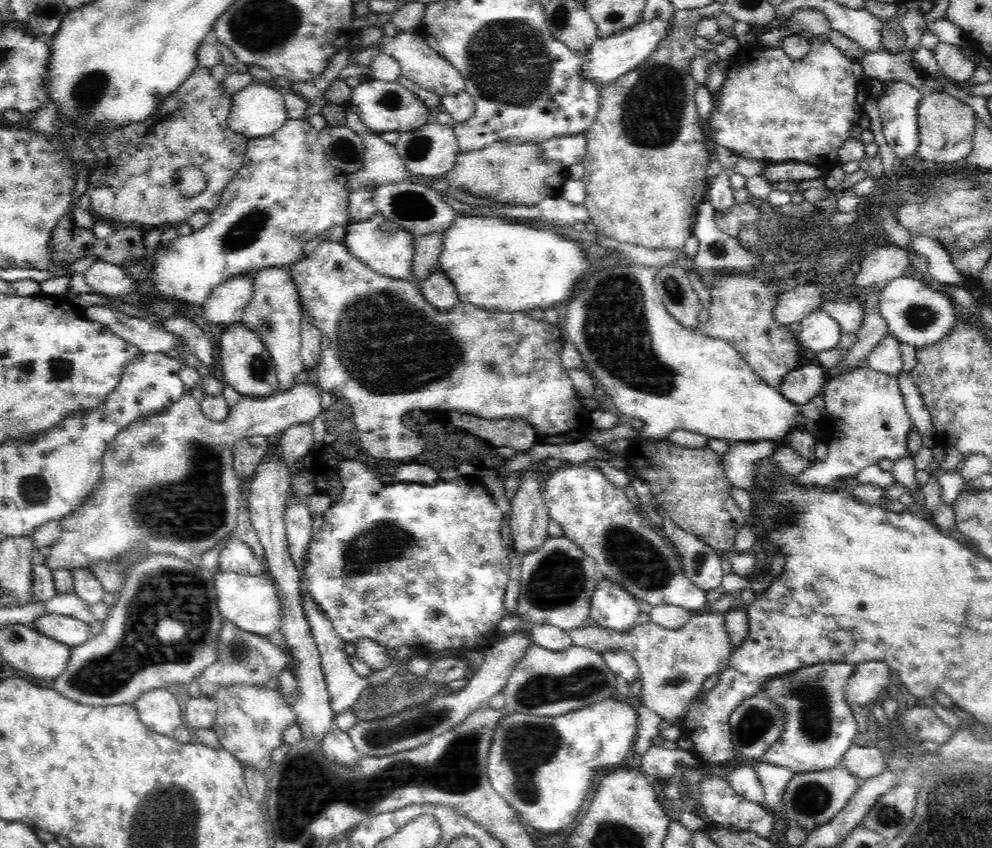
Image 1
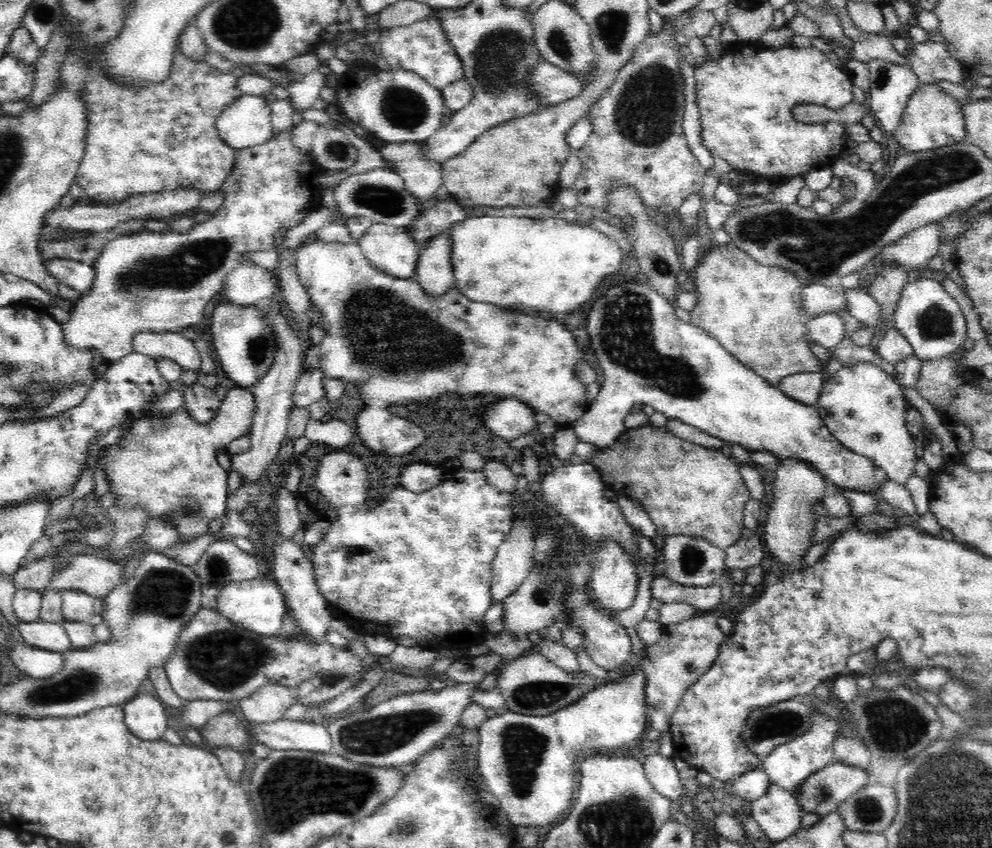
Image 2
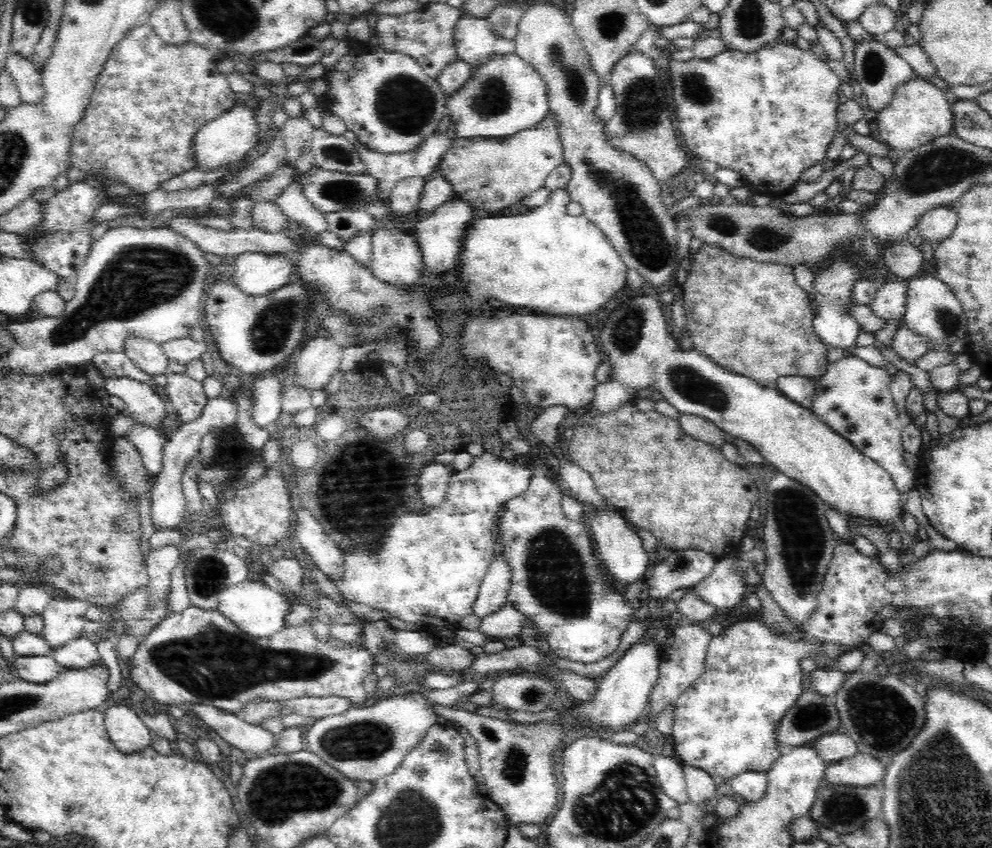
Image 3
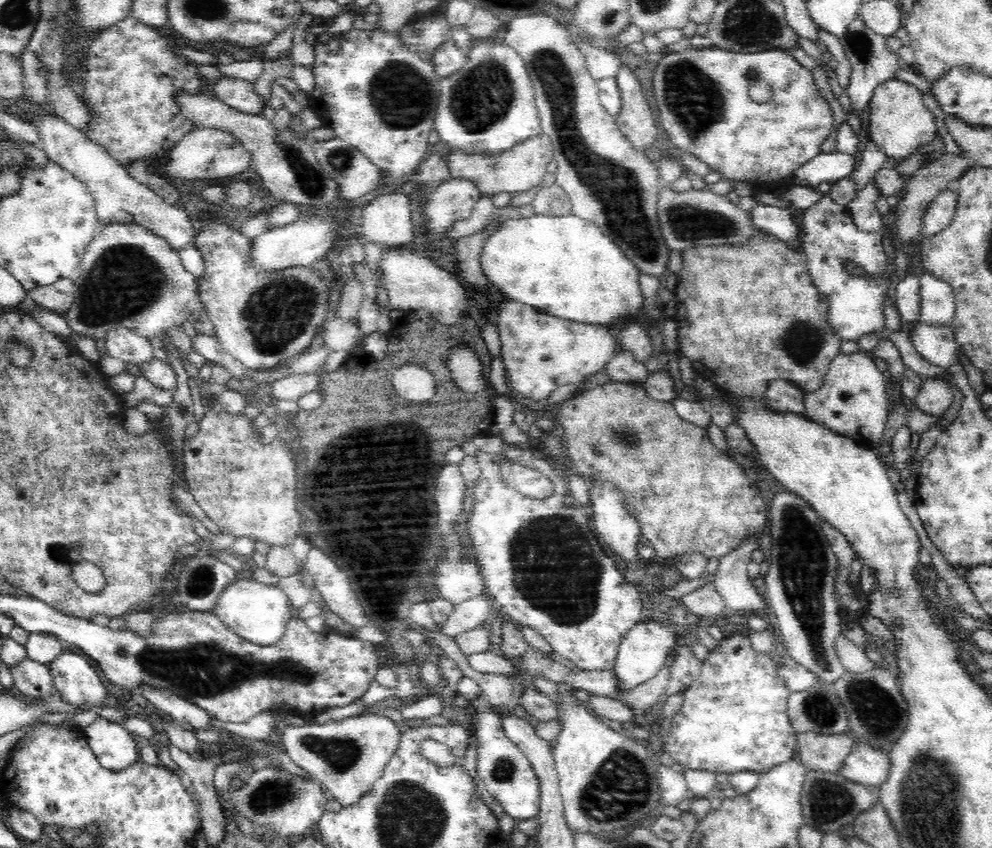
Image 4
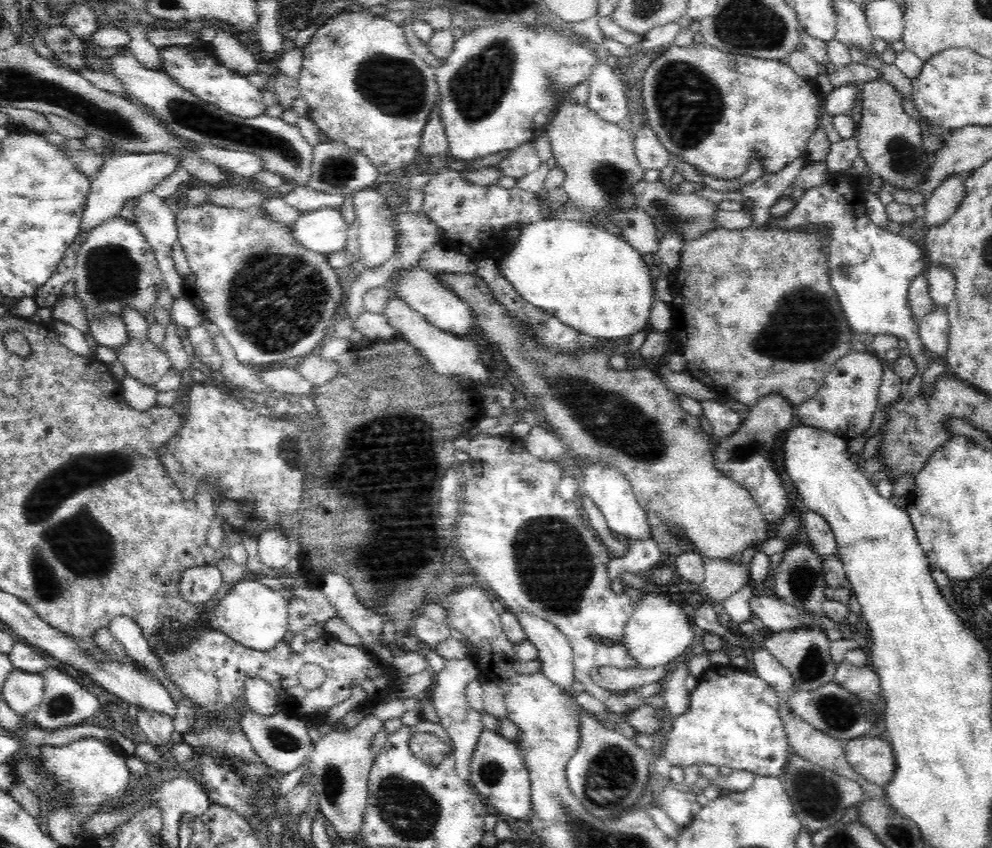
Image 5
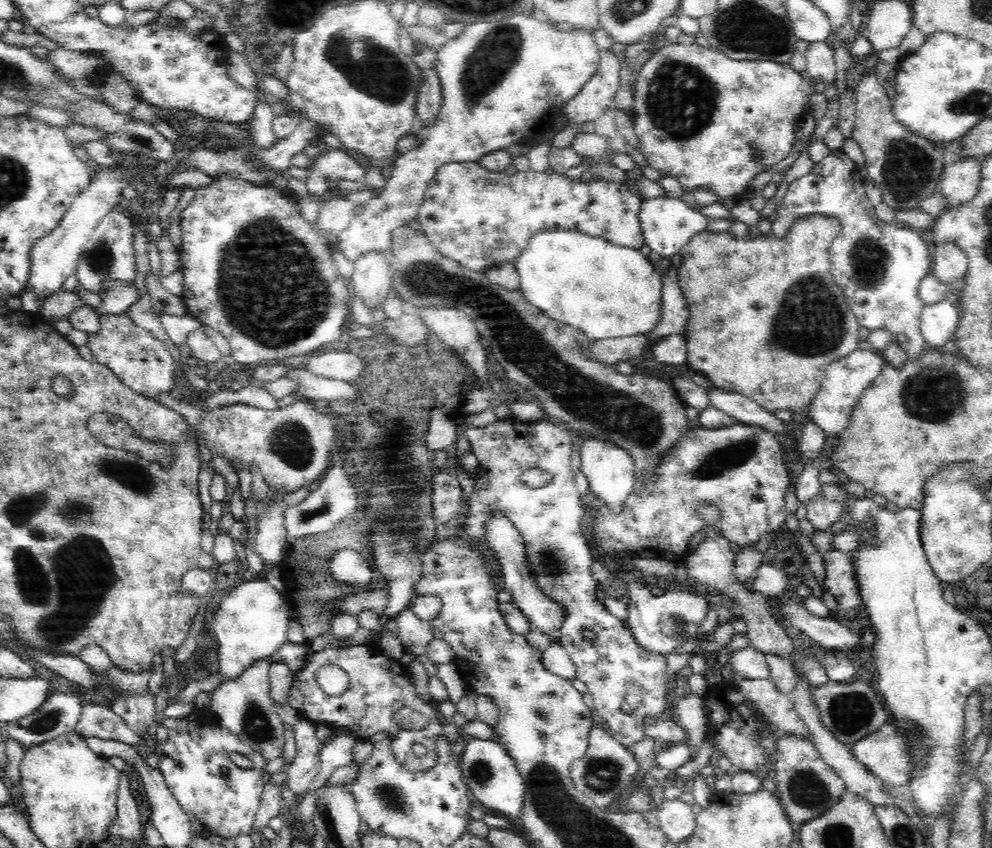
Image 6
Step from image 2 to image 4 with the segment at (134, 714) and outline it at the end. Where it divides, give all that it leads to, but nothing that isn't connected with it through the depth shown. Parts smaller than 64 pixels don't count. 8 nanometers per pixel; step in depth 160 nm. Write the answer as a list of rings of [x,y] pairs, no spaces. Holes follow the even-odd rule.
[[[98,717],[86,729],[87,744],[106,769],[119,771],[138,760],[138,750],[131,735],[121,724]]]

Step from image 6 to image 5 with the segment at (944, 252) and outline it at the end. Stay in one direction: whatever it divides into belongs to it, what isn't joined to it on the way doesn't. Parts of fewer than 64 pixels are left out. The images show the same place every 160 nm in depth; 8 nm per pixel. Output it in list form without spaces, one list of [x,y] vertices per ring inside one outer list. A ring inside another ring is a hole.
[[[931,265],[925,277],[928,279],[933,308],[947,308],[956,294],[956,279],[953,272],[944,265]]]

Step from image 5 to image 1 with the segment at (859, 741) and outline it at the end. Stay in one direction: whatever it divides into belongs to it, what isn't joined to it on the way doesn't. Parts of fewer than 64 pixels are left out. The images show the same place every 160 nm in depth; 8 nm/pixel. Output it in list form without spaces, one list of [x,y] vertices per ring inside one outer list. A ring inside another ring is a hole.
[[[843,766],[830,770],[796,773],[786,785],[782,796],[782,809],[787,820],[793,820],[798,826],[807,831],[816,830],[826,822],[830,822],[836,814],[839,814],[854,797],[859,789],[856,783],[857,777]]]

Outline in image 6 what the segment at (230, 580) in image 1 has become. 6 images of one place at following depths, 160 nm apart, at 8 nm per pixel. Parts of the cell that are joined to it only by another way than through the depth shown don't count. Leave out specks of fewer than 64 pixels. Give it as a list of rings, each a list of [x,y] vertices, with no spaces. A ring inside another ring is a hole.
[[[241,580],[221,600],[211,632],[218,641],[220,673],[226,680],[240,679],[258,660],[278,652],[288,640],[290,603],[274,585],[265,580]]]

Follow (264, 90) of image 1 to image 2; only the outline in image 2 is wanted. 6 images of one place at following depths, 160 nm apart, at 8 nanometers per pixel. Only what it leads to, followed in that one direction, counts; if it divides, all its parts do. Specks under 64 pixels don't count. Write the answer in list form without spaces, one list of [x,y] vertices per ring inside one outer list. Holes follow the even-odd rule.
[[[240,95],[221,112],[216,120],[216,130],[232,149],[261,145],[273,132],[270,102],[262,95]]]

